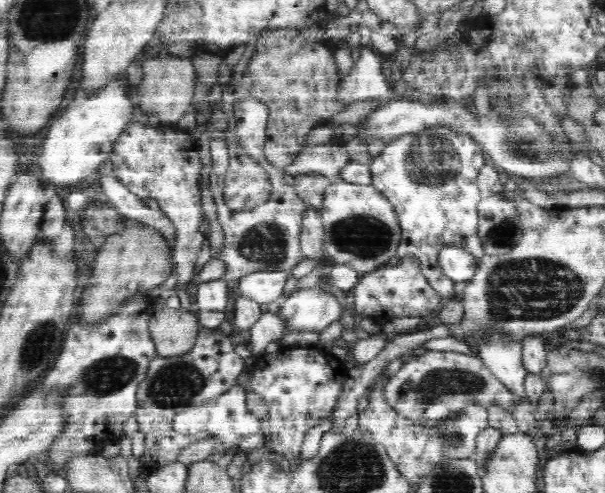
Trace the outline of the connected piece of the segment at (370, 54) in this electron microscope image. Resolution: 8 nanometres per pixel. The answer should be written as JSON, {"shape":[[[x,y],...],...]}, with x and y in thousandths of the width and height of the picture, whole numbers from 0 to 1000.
{"shape":[[[613,95],[597,97],[592,124],[574,158],[565,160],[560,197],[572,215],[585,205],[628,201],[638,207],[655,197],[631,146],[631,116],[625,103]]]}

